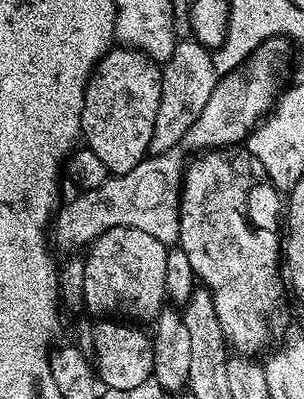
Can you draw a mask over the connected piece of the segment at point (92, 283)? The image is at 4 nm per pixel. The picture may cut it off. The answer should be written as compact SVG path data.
M116 228L100 234L89 245L84 256L86 265L82 302L85 311L98 316L96 318L117 318L122 322L157 320L167 299L167 251L167 245L152 238L152 234L144 234L144 230Z

